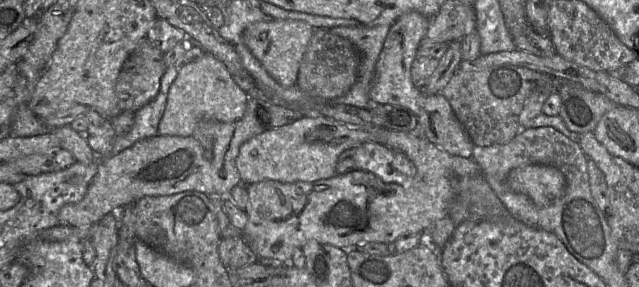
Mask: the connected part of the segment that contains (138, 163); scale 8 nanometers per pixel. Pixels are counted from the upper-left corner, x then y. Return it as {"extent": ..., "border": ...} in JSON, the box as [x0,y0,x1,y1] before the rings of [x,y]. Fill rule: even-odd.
{"extent":[59,97,267,227],"border":[[[250,97],[247,102],[245,113],[241,119],[236,122],[220,122],[218,124],[218,133],[215,137],[213,146],[213,155],[211,159],[204,156],[201,144],[193,137],[163,136],[156,135],[137,141],[129,148],[121,152],[102,157],[98,160],[98,170],[91,180],[87,193],[84,198],[73,204],[64,205],[59,213],[59,224],[70,225],[73,227],[84,227],[94,225],[109,213],[117,213],[119,210],[133,206],[135,202],[145,196],[168,196],[184,191],[198,191],[211,197],[227,197],[232,188],[242,183],[238,169],[235,164],[236,157],[241,145],[251,138],[261,134],[267,127],[256,118],[257,114],[263,114],[258,109],[260,97]]]}

